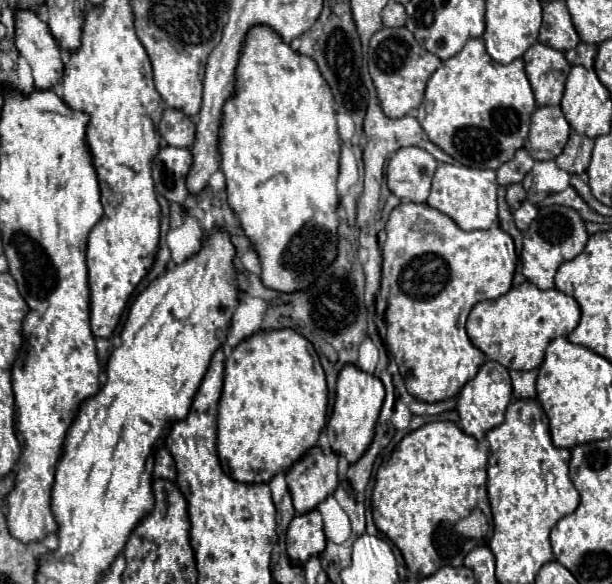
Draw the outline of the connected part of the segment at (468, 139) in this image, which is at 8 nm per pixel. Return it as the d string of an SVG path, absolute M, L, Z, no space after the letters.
M469 39L467 45L457 55L447 59L429 79L417 119L429 141L441 147L461 165L475 169L499 169L515 155L517 149L523 147L529 131L529 119L535 107L535 95L527 81L523 61L515 59L509 65L499 65L489 57L481 39Z

